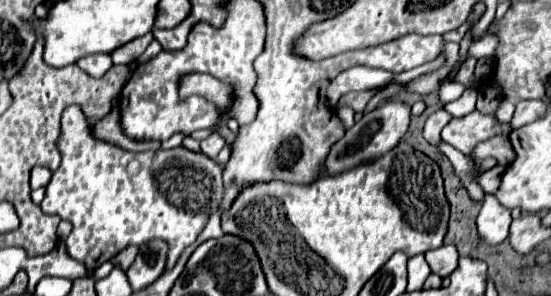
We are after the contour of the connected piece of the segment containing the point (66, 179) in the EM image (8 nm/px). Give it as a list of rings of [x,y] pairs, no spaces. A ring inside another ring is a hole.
[[[70,105],[62,113],[62,133],[58,137],[58,149],[62,153],[62,163],[54,171],[52,181],[46,187],[46,197],[42,201],[42,211],[48,215],[58,215],[60,219],[70,221],[72,233],[66,237],[68,255],[94,271],[104,261],[114,261],[114,257],[130,247],[140,245],[152,239],[162,239],[168,243],[166,269],[172,269],[182,255],[182,251],[196,241],[206,225],[206,217],[218,211],[222,205],[222,169],[218,161],[206,157],[202,151],[190,151],[184,145],[172,149],[158,149],[158,161],[154,151],[130,153],[108,141],[98,141],[92,135],[92,127],[80,105]]]

